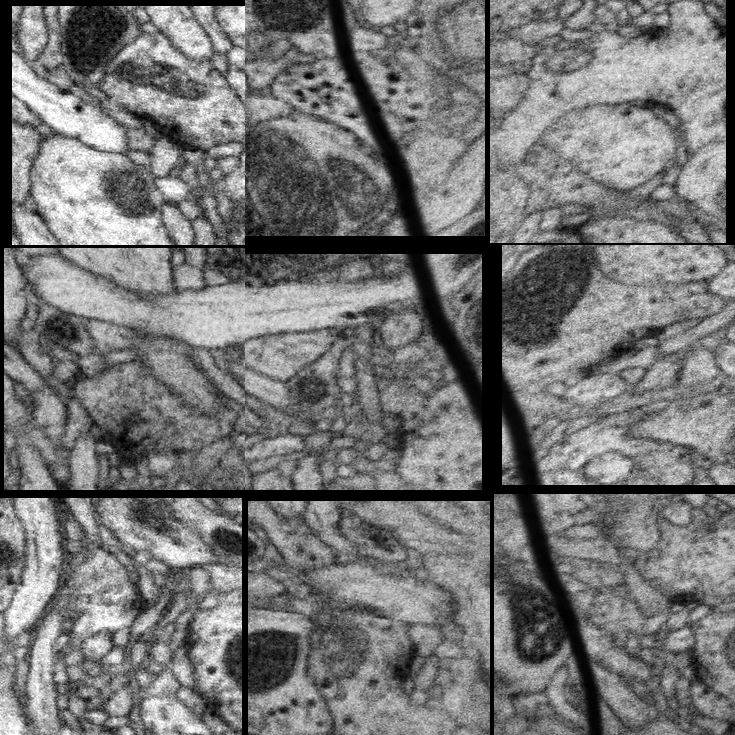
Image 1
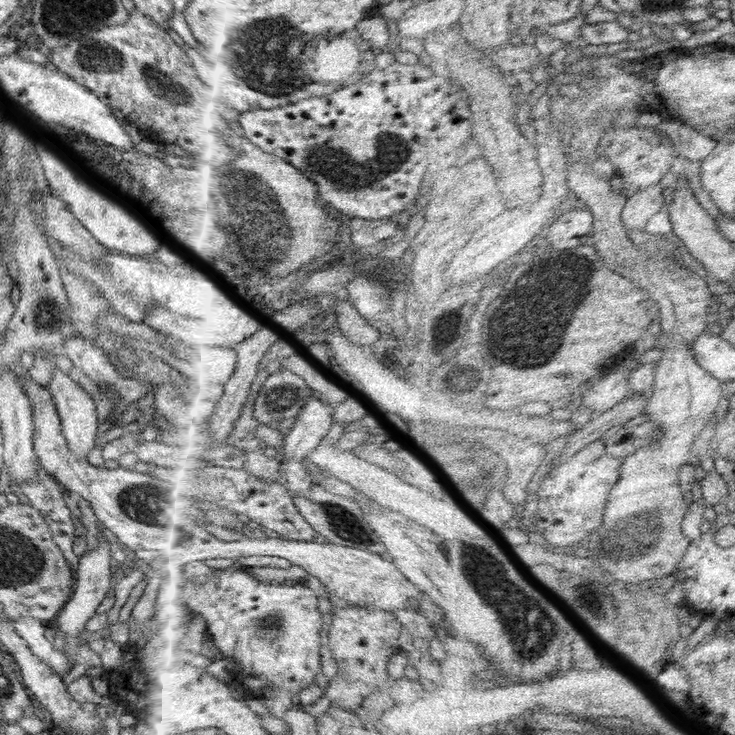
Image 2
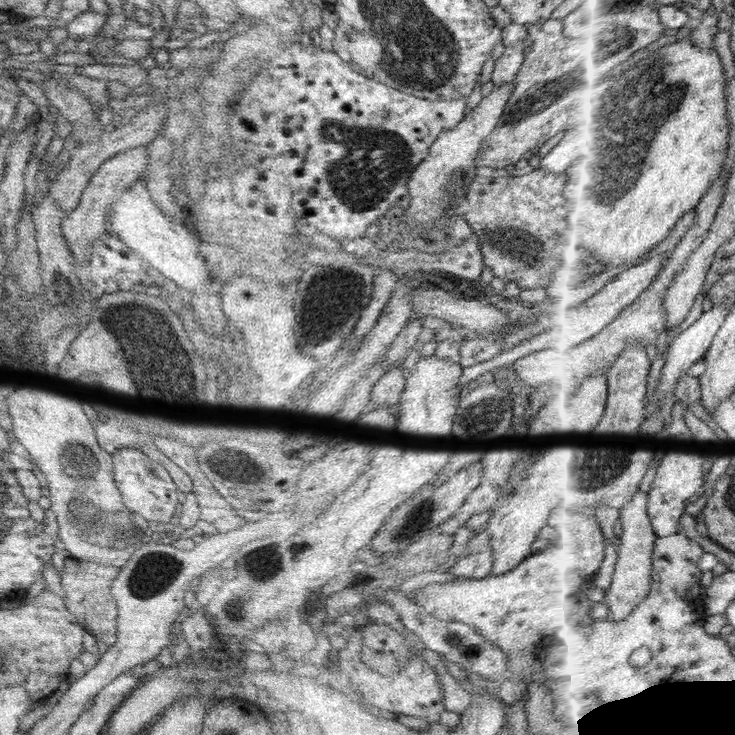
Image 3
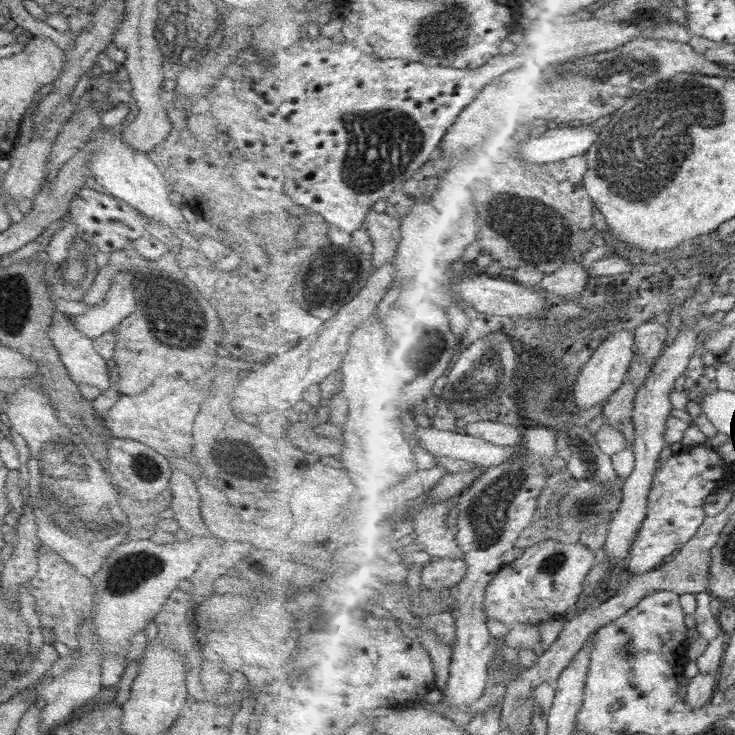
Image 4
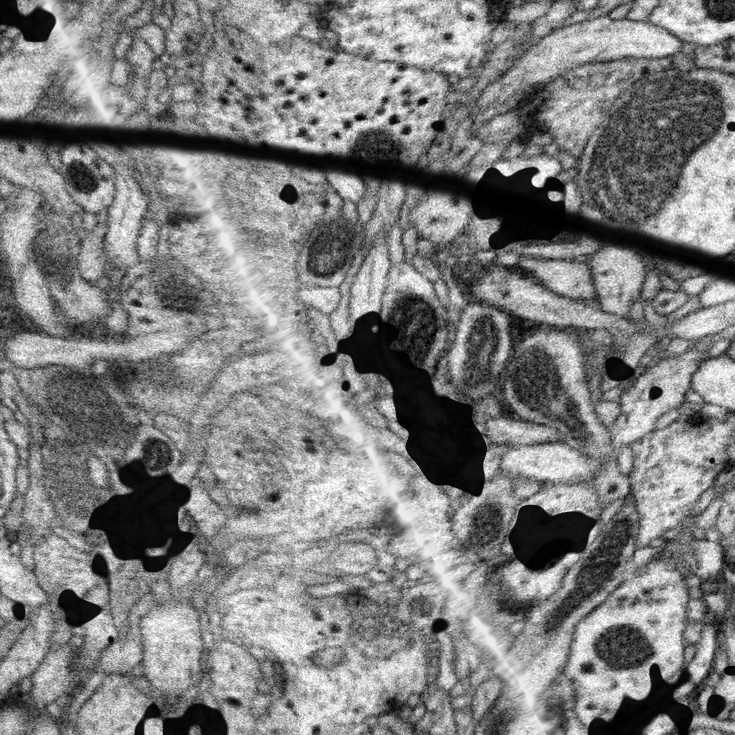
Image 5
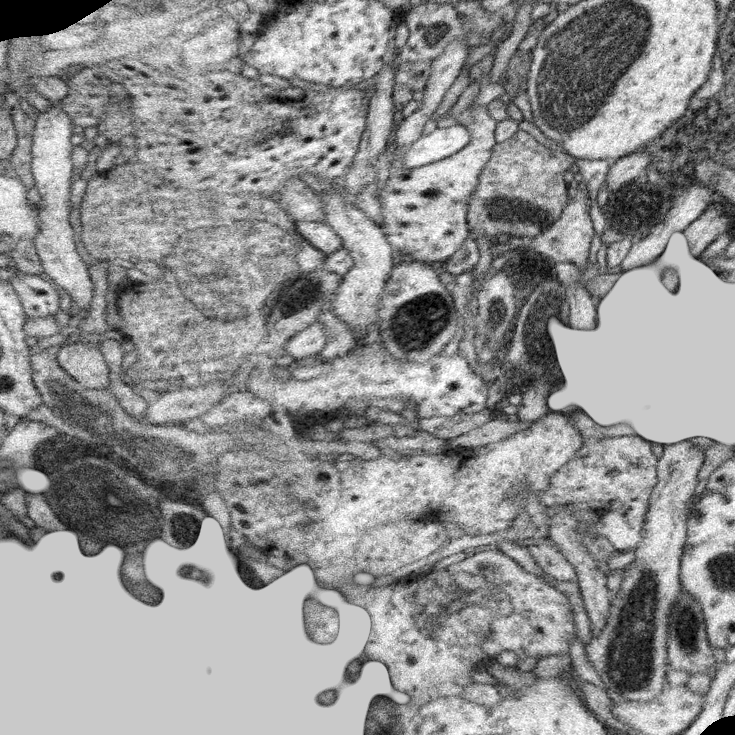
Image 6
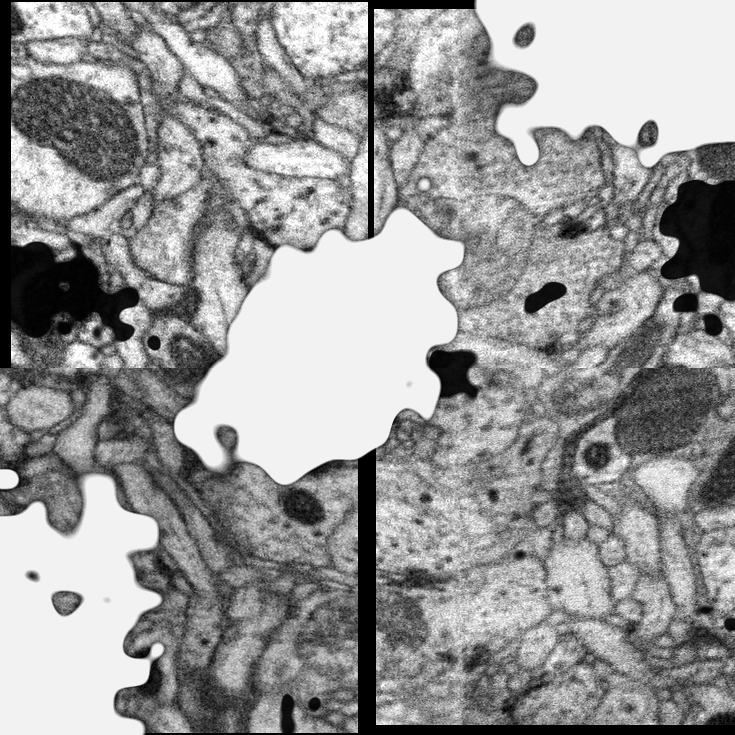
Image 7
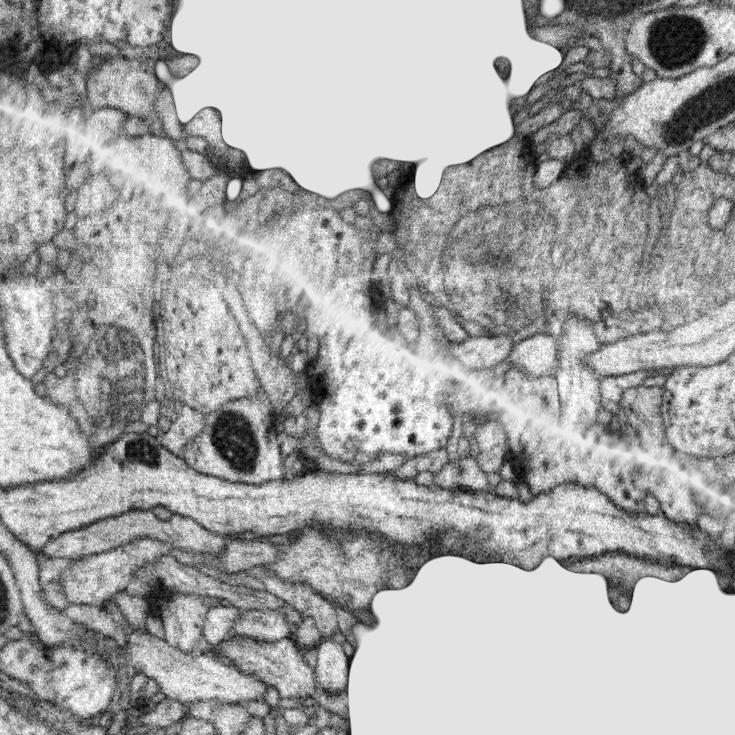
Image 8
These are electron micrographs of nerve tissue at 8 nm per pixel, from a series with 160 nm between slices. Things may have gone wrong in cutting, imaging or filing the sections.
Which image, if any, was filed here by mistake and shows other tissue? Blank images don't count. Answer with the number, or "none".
none

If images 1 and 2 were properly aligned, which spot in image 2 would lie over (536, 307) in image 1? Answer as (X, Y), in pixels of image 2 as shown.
(527, 321)

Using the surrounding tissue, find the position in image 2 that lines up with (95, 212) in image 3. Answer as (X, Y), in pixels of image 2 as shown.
(602, 181)

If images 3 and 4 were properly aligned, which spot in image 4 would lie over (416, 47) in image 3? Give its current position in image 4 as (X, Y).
(440, 22)

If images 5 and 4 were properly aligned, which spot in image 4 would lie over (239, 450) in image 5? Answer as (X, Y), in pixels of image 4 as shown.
(228, 474)

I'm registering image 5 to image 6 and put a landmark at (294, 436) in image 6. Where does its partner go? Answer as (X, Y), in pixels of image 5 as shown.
(300, 404)

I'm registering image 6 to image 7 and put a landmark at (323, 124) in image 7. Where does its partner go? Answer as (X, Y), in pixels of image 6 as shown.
(365, 133)

